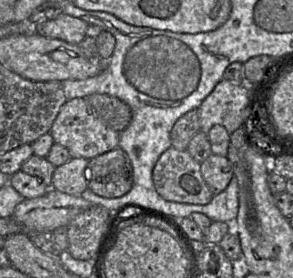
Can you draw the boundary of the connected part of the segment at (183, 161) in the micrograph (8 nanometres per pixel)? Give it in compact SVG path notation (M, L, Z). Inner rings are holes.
M171 146L154 165L152 179L156 191L168 201L209 203L213 193L201 174L200 165L187 150Z

